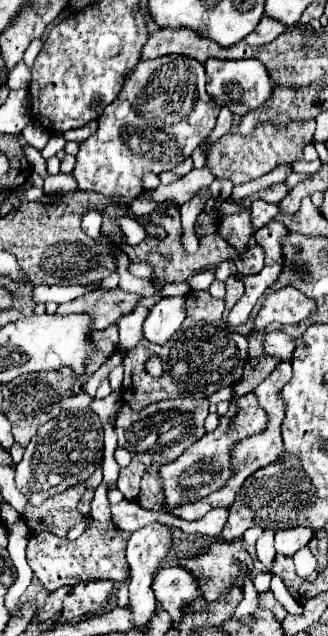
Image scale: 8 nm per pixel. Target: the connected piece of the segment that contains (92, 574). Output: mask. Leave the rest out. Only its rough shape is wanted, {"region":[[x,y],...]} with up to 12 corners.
{"region":[[114,523],[76,541],[30,535],[26,561],[48,591],[128,573]]}

